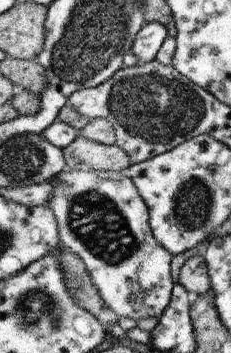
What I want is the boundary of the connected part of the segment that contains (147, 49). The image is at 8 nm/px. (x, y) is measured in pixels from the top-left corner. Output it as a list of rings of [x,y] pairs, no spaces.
[[[145,23],[136,36],[129,53],[134,55],[139,64],[146,64],[156,59],[156,54],[168,38],[166,27],[162,23]]]

